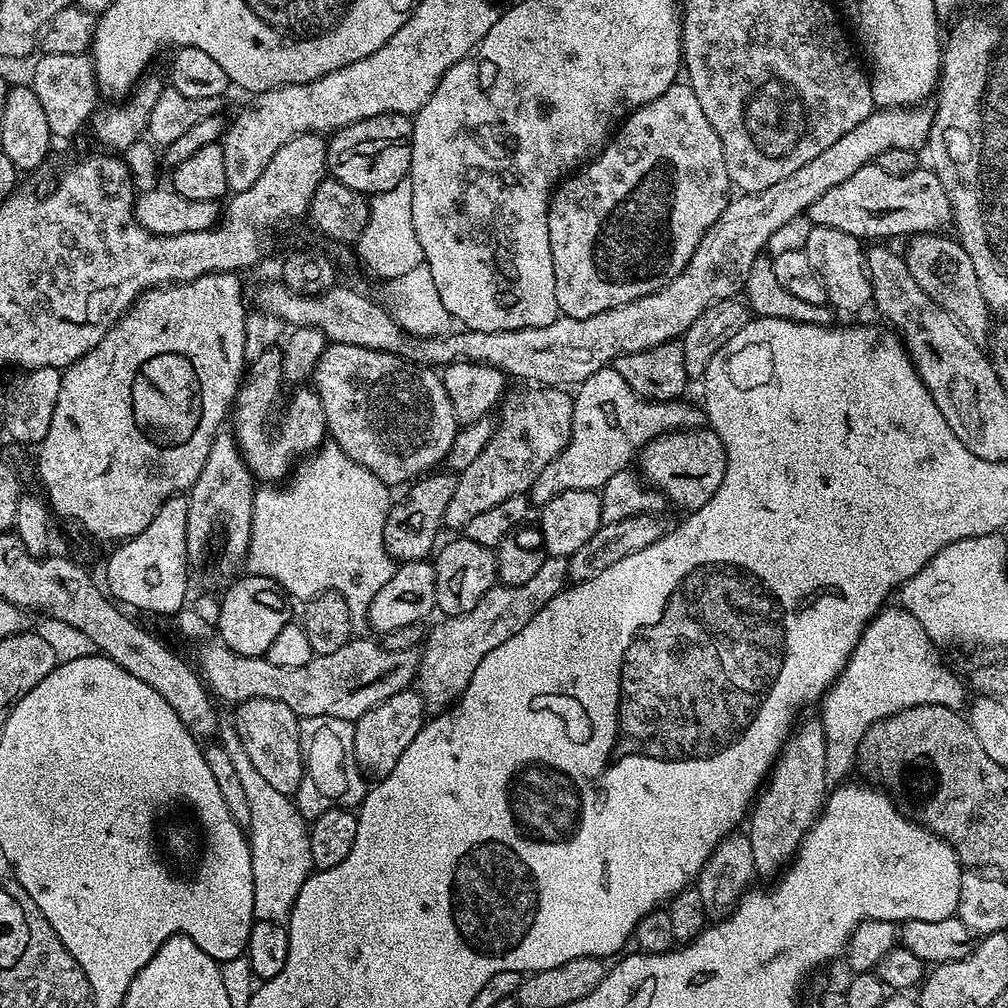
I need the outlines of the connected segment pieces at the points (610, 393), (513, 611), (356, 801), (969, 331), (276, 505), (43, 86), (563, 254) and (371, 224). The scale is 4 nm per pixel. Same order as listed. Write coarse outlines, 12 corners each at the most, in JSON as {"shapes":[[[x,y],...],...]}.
{"shapes":[[[615,366],[572,396],[564,449],[530,489],[543,506],[603,489],[663,432],[706,416],[647,400]],[[548,556],[530,582],[497,582],[474,610],[430,628],[414,681],[455,704],[478,662],[568,583]],[[300,721],[304,777],[283,796],[236,726],[218,736],[250,802],[256,920],[287,921],[312,875],[309,822],[355,809],[355,723]],[[921,232],[902,255],[914,282],[975,344],[990,309],[959,240]],[[334,442],[253,491],[242,564],[353,625],[398,567],[389,485]],[[46,52],[30,86],[53,137],[91,121],[91,55]],[[687,82],[548,202],[560,316],[665,288],[730,199]],[[411,179],[377,192],[358,247],[385,281],[424,263]]]}

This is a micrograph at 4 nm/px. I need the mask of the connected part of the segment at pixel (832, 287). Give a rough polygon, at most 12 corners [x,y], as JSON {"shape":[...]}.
{"shape":[[812,226],[803,252],[837,313],[872,304],[866,248]]}

